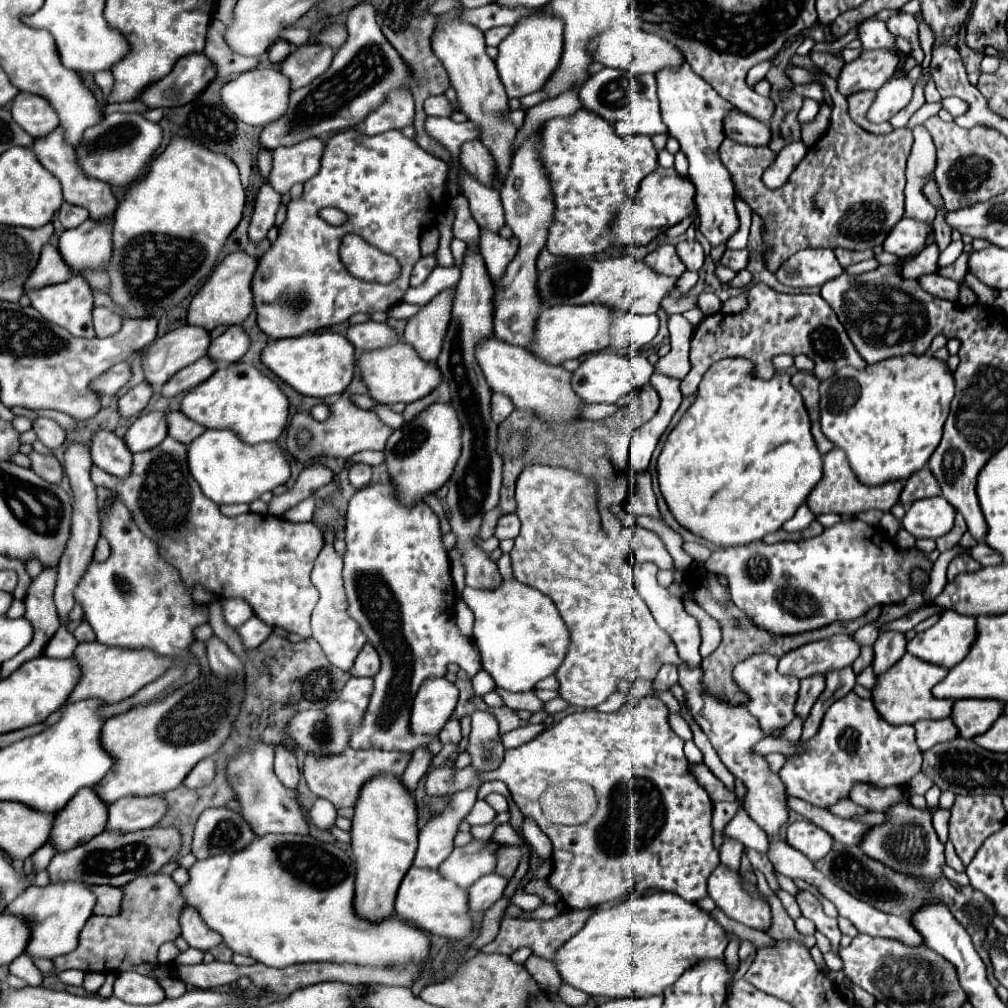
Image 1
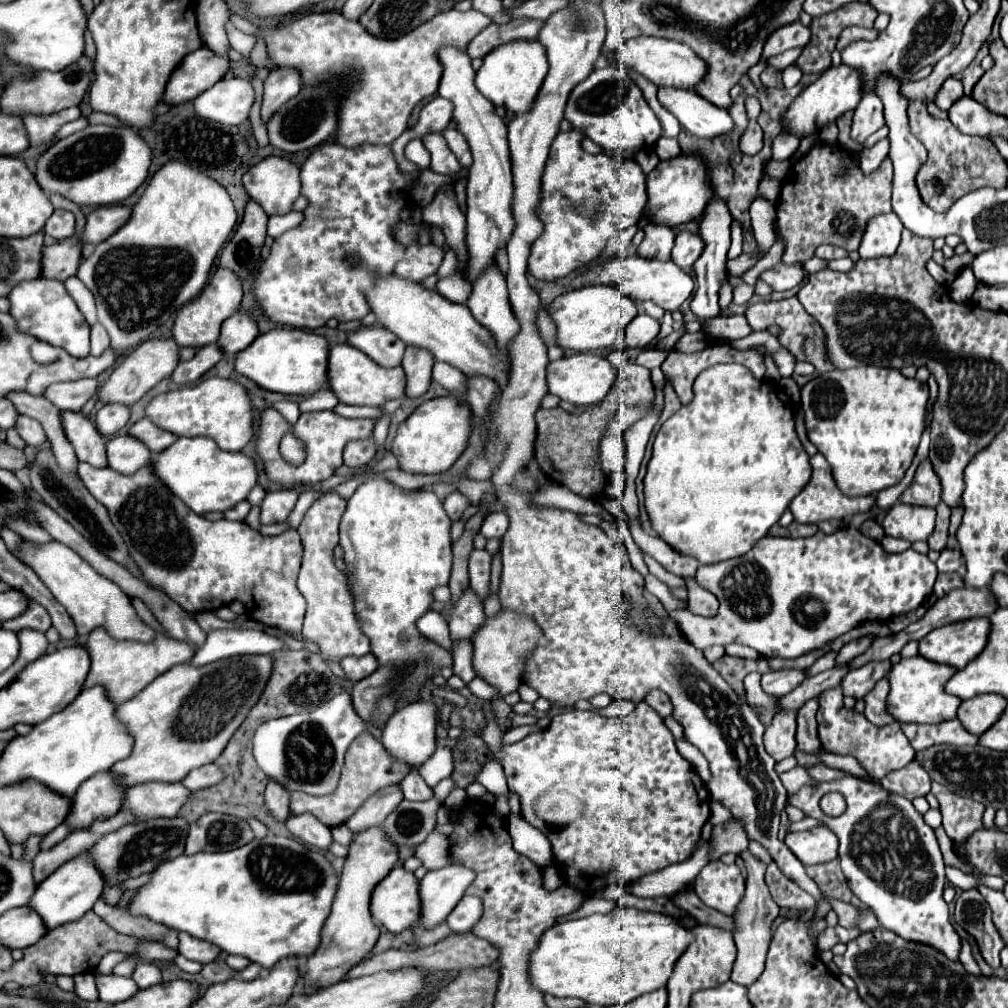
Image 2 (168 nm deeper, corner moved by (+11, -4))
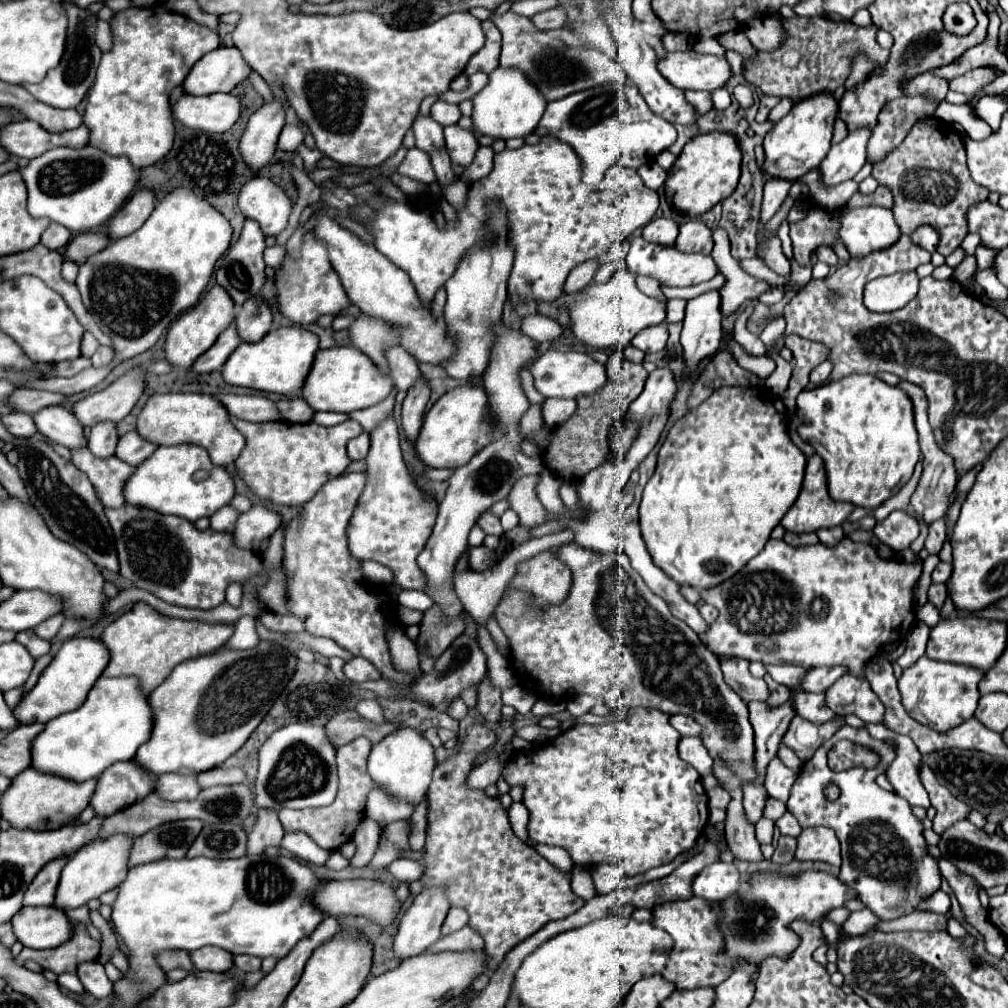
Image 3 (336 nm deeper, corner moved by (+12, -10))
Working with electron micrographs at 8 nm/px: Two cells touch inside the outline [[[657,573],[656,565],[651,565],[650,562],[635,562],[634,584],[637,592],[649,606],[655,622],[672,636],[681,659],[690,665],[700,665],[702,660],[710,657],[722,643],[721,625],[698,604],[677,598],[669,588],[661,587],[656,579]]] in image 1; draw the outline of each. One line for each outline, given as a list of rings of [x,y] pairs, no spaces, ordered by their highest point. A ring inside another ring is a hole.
[[[635,562],[634,584],[637,587],[637,592],[645,603],[647,603],[647,606],[649,606],[655,622],[657,622],[659,627],[662,627],[665,632],[668,632],[669,636],[672,636],[681,659],[690,665],[700,665],[703,660],[700,655],[700,645],[702,642],[700,623],[696,617],[692,617],[686,610],[684,600],[674,596],[669,588],[663,588],[659,585],[656,579],[657,573],[656,565],[651,565],[650,562],[641,562],[640,564]]]
[[[684,601],[686,610],[696,617],[700,623],[702,642],[700,645],[700,655],[702,658],[710,657],[722,643],[722,630],[719,621],[716,621],[698,604]]]

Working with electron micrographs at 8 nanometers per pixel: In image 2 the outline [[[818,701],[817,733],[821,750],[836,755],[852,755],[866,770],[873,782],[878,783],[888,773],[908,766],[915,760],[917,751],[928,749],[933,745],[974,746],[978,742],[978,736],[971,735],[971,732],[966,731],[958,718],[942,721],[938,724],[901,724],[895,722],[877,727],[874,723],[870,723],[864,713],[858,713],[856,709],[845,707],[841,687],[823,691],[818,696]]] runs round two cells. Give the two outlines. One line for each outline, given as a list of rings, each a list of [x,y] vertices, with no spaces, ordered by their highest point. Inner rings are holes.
[[[841,687],[823,691],[818,696],[818,701],[817,733],[821,750],[836,755],[852,755],[866,770],[873,782],[880,782],[888,773],[898,771],[915,760],[916,751],[904,735],[900,722],[890,723],[883,727],[870,723],[864,713],[858,713],[856,709],[845,707]]]
[[[958,718],[938,724],[907,723],[901,726],[904,735],[916,752],[933,745],[974,746],[978,742],[978,736],[966,731]]]

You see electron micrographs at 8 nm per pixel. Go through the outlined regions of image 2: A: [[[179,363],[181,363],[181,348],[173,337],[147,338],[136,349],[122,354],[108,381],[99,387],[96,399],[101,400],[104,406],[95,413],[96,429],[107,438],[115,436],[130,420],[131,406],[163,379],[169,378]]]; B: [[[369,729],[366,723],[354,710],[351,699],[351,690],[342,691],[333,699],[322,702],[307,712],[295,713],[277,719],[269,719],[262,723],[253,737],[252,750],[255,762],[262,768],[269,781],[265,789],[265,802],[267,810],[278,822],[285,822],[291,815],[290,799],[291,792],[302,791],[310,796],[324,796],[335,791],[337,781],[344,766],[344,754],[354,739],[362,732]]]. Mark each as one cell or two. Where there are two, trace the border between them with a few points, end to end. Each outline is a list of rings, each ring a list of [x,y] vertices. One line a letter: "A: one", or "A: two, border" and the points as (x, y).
A: two, border (104, 404), (107, 402), (123, 402), (130, 406)
B: two, border (269, 780), (274, 779), (291, 791)

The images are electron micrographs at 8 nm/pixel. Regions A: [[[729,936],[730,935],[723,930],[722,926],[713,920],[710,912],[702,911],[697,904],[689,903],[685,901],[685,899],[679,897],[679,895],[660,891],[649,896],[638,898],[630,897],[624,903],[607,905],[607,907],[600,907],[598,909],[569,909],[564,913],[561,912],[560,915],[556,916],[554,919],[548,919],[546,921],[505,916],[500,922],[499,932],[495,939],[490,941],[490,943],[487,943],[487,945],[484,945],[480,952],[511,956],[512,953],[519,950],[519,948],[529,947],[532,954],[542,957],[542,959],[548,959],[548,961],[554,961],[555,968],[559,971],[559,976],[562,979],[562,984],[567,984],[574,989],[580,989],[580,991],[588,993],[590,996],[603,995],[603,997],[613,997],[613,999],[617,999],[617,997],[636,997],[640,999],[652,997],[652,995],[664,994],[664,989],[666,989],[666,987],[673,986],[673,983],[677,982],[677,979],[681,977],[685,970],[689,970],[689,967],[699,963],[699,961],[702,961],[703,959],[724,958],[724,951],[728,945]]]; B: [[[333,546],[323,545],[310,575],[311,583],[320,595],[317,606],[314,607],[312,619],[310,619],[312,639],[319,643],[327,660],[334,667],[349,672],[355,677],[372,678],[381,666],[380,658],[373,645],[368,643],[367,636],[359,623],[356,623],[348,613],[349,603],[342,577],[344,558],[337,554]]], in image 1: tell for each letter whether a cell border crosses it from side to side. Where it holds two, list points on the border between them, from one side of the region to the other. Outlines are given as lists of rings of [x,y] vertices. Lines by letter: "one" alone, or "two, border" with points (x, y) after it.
A: two, border (597, 909), (586, 919), (578, 931), (572, 934), (554, 952), (554, 960)
B: two, border (367, 641), (354, 658), (349, 671)

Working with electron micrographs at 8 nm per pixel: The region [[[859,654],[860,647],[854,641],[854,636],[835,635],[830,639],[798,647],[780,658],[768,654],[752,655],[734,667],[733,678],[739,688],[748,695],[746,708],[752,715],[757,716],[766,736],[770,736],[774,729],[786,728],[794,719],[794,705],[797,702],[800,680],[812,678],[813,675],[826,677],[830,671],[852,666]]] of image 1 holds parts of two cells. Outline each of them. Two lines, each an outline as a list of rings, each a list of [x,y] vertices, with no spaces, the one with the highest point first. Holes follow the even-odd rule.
[[[835,635],[798,647],[779,658],[778,672],[802,680],[813,675],[827,676],[830,671],[852,666],[859,657],[860,647],[854,636]]]
[[[755,654],[734,667],[733,678],[747,695],[746,708],[760,720],[766,736],[777,728],[786,728],[794,719],[794,705],[800,688],[800,680],[778,672],[779,658],[773,655]]]

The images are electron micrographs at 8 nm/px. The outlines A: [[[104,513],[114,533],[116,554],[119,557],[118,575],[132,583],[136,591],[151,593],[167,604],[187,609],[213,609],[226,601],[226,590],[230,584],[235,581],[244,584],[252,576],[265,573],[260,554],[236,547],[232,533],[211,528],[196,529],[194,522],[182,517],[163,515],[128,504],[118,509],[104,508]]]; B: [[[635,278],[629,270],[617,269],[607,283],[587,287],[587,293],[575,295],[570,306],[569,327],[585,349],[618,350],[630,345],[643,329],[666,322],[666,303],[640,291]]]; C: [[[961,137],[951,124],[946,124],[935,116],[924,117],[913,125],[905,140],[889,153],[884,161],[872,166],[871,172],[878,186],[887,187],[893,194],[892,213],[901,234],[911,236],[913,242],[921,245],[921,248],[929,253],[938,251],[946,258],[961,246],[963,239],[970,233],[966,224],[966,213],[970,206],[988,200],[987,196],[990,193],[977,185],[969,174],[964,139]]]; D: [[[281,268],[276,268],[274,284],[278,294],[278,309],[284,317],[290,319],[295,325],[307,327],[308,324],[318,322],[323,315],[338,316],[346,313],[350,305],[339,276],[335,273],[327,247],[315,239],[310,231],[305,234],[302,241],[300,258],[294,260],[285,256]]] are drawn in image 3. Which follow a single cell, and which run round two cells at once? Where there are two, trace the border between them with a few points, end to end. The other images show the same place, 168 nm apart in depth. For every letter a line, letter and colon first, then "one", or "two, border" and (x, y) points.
A: one
B: one
C: two, border (911, 235), (920, 225), (930, 225), (938, 235), (936, 250)
D: one

